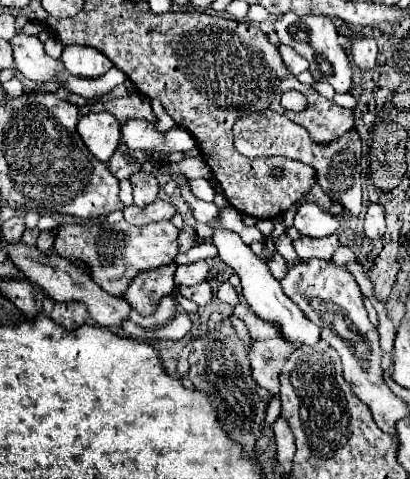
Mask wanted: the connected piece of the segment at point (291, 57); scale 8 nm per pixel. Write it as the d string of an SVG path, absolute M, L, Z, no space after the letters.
M280 45L278 49L280 49L282 59L288 63L288 69L290 69L294 75L298 75L298 73L302 73L302 71L308 69L308 61L306 61L304 57L300 57L292 47L288 47L288 45Z

